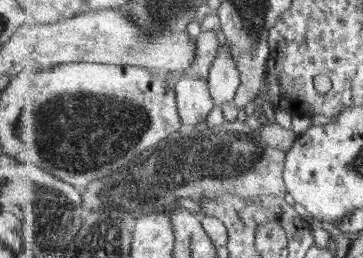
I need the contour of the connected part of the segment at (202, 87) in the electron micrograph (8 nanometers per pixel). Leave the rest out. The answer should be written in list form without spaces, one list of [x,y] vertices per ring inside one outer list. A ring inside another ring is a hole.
[[[184,75],[175,84],[176,99],[183,126],[191,126],[206,121],[214,102],[207,80]]]

